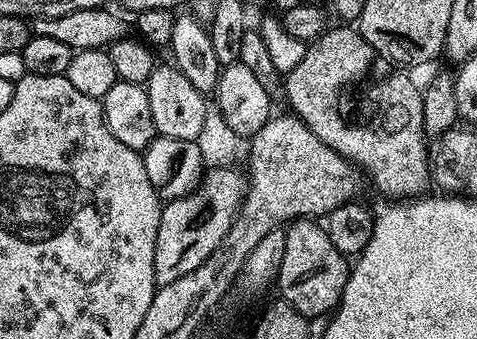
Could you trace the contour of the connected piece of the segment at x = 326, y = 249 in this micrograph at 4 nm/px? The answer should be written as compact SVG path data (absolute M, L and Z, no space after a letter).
M299 219L286 229L283 262L276 272L281 300L307 319L326 317L337 310L352 268L347 254L336 251L329 232L318 225L314 219Z

